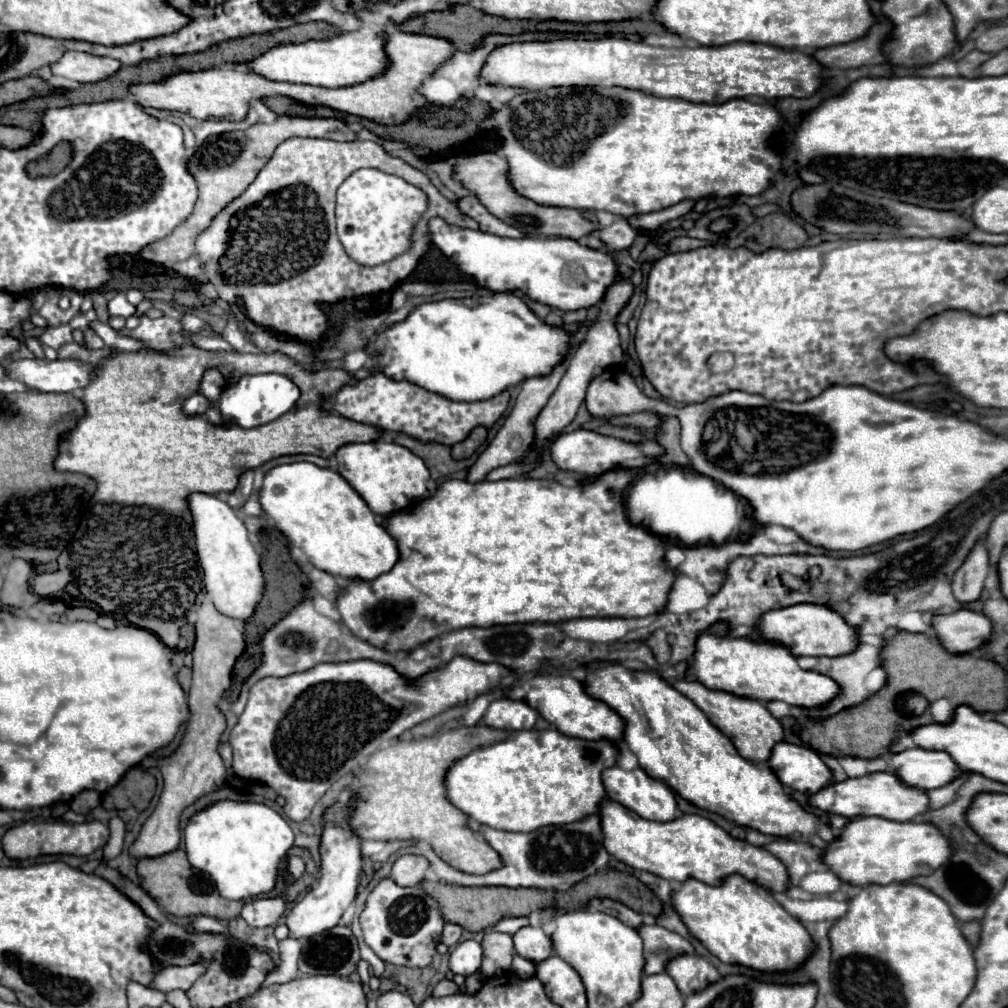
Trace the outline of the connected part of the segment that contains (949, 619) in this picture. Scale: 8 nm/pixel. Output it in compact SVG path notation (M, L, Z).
M960 608L952 614L936 612L932 616L932 628L940 644L952 654L964 654L976 650L982 642L990 640L992 624L982 612Z

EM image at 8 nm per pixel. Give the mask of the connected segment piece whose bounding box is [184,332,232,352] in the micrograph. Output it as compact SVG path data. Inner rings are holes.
M184 332L184 336L194 346L198 346L202 350L224 350L224 352L232 350L232 346L224 338L220 338L220 336L194 336L194 334L188 334L188 332Z

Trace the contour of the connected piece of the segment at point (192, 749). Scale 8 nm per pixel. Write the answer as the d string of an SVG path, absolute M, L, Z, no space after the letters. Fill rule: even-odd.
M200 606L198 608L198 620L196 620L196 644L194 644L194 678L192 688L188 694L188 708L190 718L186 722L186 732L170 756L156 758L146 756L142 760L142 766L156 766L164 776L164 790L160 794L160 800L150 814L150 818L144 822L138 840L130 846L130 856L140 858L156 858L162 854L168 854L178 848L180 844L180 814L184 808L192 806L198 798L202 798L208 792L214 792L218 788L228 786L226 780L226 768L220 758L218 742L226 728L226 720L216 708L214 702L224 696L224 692L230 688L230 672L236 662L236 658L244 650L244 624L240 620L232 620L224 614L220 614L214 606Z

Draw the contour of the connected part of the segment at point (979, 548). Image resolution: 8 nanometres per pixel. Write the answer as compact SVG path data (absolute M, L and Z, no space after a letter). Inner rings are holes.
M978 540L962 566L952 576L952 590L956 600L960 602L974 602L980 598L984 580L990 572L988 552L984 548L984 540Z

